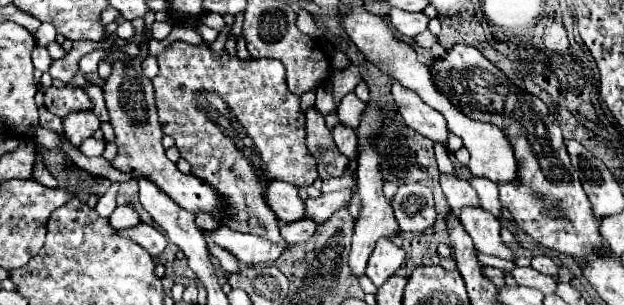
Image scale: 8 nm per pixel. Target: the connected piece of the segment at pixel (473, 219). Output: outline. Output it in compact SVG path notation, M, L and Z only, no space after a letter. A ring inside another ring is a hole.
M463 208L459 216L465 232L473 238L477 250L515 262L515 252L501 240L501 222L483 208Z

